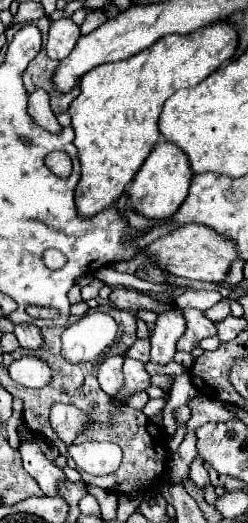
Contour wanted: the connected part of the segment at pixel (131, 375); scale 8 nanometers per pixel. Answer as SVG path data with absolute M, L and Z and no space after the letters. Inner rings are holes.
M125 359L123 373L125 373L125 383L123 383L121 391L115 397L111 397L111 405L115 409L125 407L127 397L131 397L137 391L145 391L151 385L151 375L145 371L145 363L141 363L141 361Z

